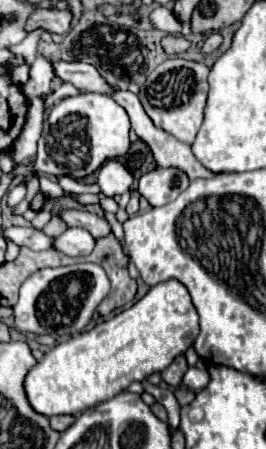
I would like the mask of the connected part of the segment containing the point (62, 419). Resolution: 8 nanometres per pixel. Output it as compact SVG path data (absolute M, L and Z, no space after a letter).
M60 414L60 416L52 416L52 418L50 418L50 424L52 424L54 430L60 430L60 432L62 432L62 430L66 430L74 420L76 420L76 416Z

